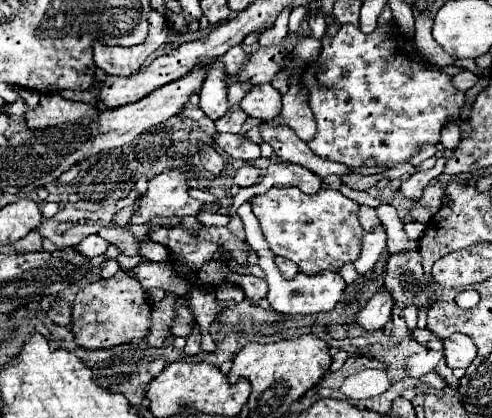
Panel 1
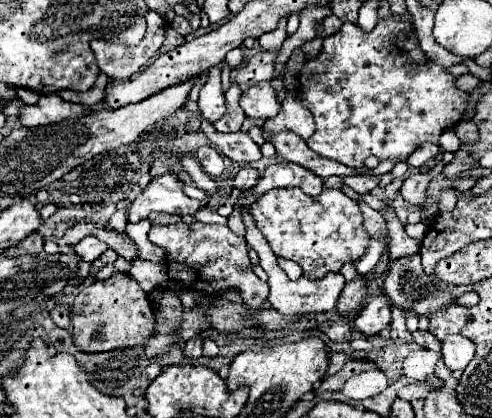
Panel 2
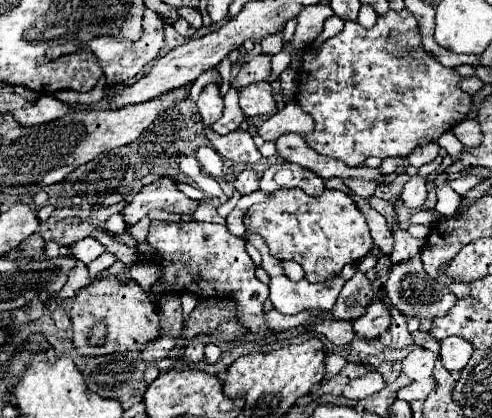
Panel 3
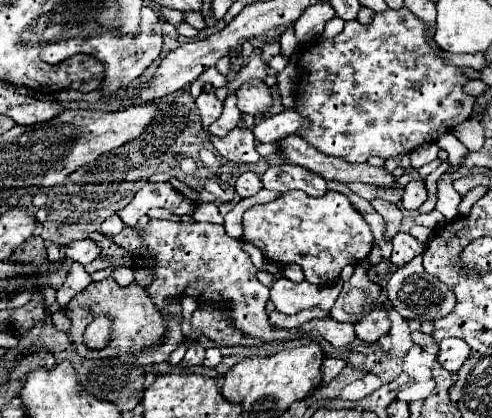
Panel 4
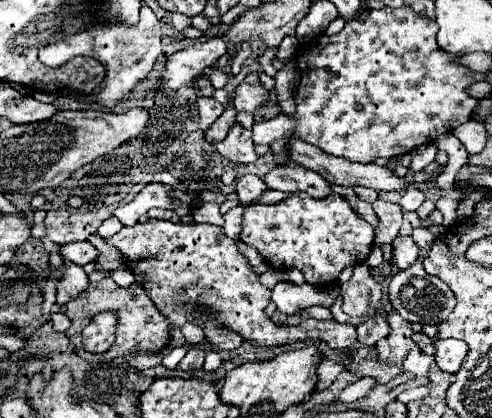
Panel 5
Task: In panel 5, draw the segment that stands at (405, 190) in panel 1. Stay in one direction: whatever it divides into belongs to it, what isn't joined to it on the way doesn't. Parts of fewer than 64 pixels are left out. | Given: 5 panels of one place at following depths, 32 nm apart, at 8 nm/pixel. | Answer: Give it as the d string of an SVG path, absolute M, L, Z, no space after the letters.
M410 186L410 188L404 192L404 196L402 196L402 200L400 200L400 206L402 206L404 210L414 212L414 210L420 208L420 204L422 204L424 200L426 200L424 192L418 190L418 188L414 188L414 186Z

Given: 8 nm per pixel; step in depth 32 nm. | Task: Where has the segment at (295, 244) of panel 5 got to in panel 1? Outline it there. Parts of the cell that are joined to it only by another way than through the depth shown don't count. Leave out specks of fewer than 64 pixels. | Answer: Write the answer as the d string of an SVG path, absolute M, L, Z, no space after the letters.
M270 188L266 194L252 198L252 212L258 218L262 234L270 244L270 250L276 256L288 258L300 266L302 274L316 276L320 272L332 270L338 272L346 262L354 262L360 256L360 244L364 236L364 228L358 222L358 204L346 198L340 190L322 188L318 194L304 194L298 188Z

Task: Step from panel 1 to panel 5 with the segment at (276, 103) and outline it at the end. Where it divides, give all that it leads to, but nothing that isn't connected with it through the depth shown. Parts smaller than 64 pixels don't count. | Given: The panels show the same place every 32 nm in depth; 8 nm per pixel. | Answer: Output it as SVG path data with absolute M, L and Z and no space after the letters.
M248 74L232 96L234 108L238 112L254 112L258 106L266 104L266 100L268 100L268 92L260 86L256 74Z

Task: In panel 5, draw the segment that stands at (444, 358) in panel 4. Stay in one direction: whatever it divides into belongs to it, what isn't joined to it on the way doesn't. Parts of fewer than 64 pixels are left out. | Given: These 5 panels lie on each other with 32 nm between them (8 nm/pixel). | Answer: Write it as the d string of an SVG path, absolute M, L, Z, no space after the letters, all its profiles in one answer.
M448 338L448 340L436 340L436 354L434 360L442 372L456 374L464 362L464 356L468 354L468 346L462 340Z

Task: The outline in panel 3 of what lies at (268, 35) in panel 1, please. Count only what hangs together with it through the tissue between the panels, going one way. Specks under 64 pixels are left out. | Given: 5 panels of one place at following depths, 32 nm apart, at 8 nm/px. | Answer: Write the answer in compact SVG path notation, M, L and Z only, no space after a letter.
M282 32L276 36L268 36L262 40L262 54L266 56L274 56L282 50Z

